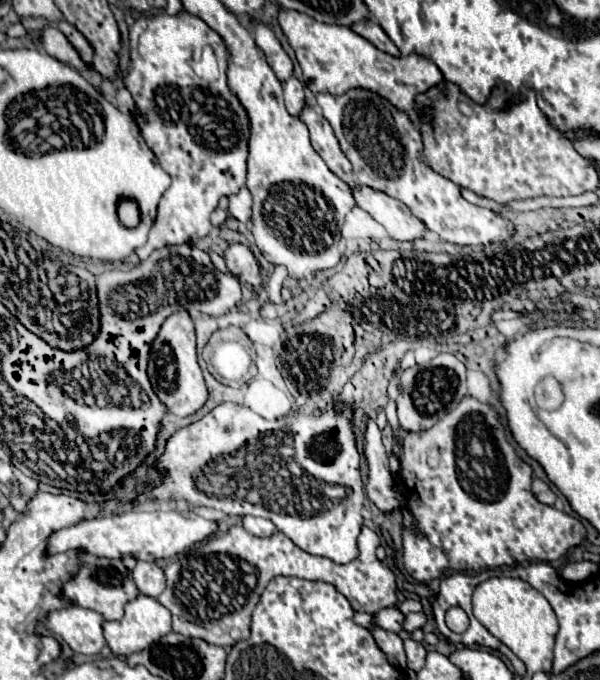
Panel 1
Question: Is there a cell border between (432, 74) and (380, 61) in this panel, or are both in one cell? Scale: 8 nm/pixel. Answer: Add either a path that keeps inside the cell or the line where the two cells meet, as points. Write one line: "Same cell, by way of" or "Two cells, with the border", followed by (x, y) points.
Same cell, by way of (408, 65)

